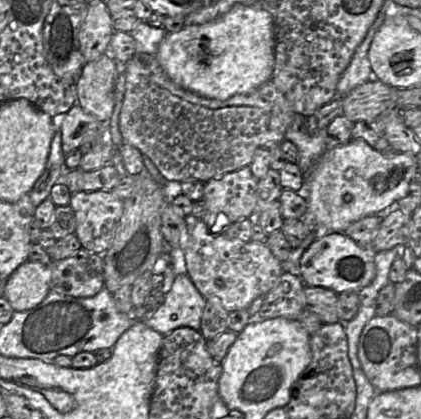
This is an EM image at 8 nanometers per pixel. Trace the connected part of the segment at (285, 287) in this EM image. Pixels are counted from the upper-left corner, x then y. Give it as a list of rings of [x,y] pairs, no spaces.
[[[283,272],[265,295],[259,311],[249,316],[248,323],[276,317],[297,320],[301,312],[306,309],[305,286],[298,276]]]

